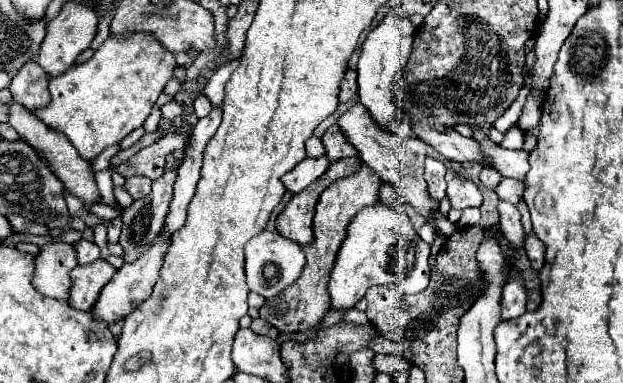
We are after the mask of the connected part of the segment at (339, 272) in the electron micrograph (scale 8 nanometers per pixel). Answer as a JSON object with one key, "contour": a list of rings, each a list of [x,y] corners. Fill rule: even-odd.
{"contour":[[[378,202],[376,206],[364,208],[350,224],[348,234],[340,246],[334,268],[330,272],[328,290],[332,296],[330,310],[350,310],[354,304],[364,298],[370,286],[378,284],[396,284],[406,276],[406,254],[408,254],[408,272],[418,266],[418,290],[424,290],[430,278],[430,246],[416,234],[406,214],[398,212],[392,206]]]}

